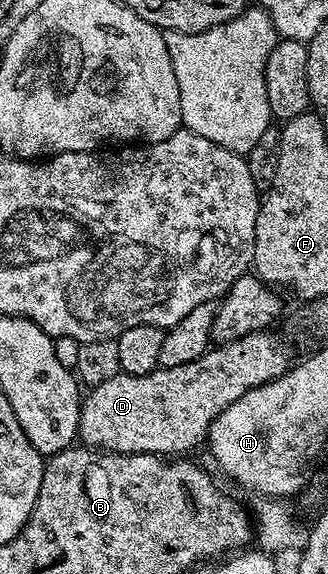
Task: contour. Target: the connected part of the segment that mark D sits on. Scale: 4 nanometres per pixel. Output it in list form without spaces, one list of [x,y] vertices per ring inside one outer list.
[[[270,330],[249,332],[244,338],[211,347],[196,362],[184,366],[158,367],[143,376],[121,371],[100,382],[82,400],[78,423],[81,443],[95,450],[123,454],[151,452],[167,458],[190,454],[201,440],[203,443],[209,437],[212,422],[236,398],[284,375],[288,367],[287,345],[272,333]]]

